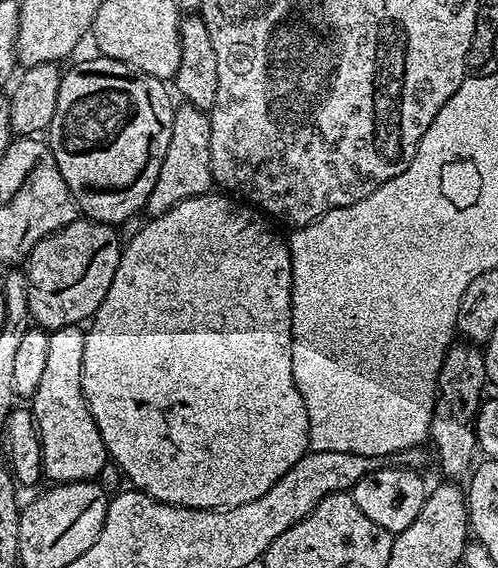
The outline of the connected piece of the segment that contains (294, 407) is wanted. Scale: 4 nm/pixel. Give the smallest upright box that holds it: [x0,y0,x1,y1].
[83,194,309,508]

